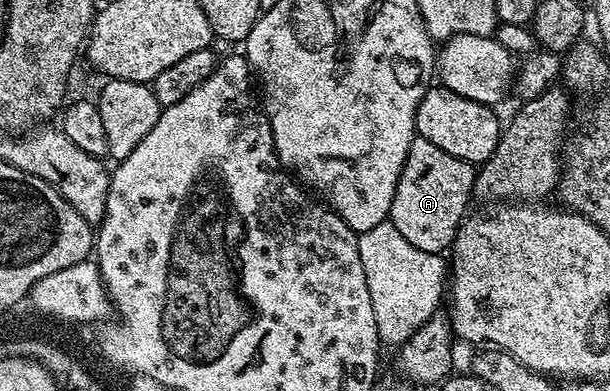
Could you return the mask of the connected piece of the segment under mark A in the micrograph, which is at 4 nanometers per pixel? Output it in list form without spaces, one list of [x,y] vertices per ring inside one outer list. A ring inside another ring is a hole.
[[[415,136],[396,183],[388,218],[390,224],[404,235],[404,239],[408,239],[408,243],[412,243],[412,247],[445,254],[453,246],[458,228],[471,208],[475,172],[471,162],[456,159],[456,155],[448,155],[448,151],[440,151],[436,143]]]

